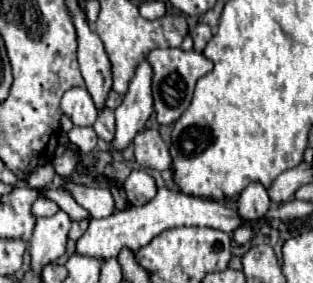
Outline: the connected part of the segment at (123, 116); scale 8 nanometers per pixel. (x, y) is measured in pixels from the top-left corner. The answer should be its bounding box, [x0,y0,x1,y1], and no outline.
[110,60,154,152]

